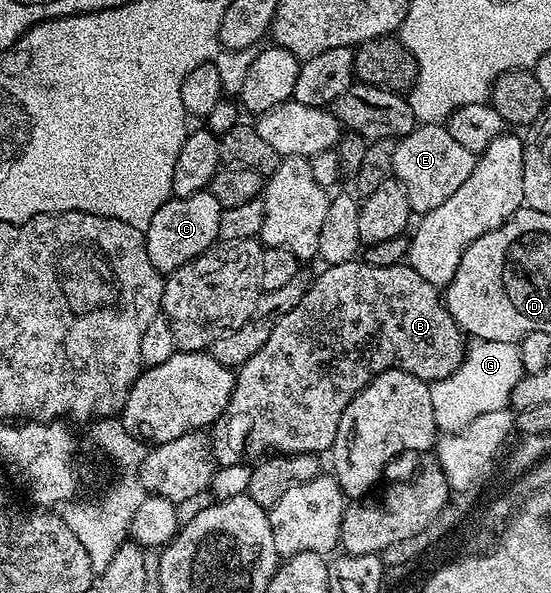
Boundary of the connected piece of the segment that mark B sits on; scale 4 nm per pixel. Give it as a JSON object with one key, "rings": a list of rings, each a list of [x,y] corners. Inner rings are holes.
{"rings":[[[356,258],[349,262],[324,267],[322,270],[324,272],[320,276],[316,275],[312,279],[305,298],[301,298],[301,302],[297,302],[297,306],[293,306],[293,310],[289,310],[289,314],[285,314],[285,318],[281,318],[277,326],[273,326],[273,334],[269,334],[265,346],[261,346],[261,350],[257,350],[257,354],[253,354],[253,358],[249,358],[249,362],[245,362],[235,372],[233,394],[223,413],[216,418],[209,429],[211,454],[216,465],[255,462],[270,452],[275,454],[330,453],[333,442],[337,438],[337,422],[341,422],[341,414],[345,414],[345,406],[349,406],[349,402],[353,402],[355,395],[377,374],[396,368],[432,382],[447,378],[461,366],[465,349],[465,333],[462,328],[459,328],[453,314],[449,314],[440,289],[434,284],[425,282],[425,278],[421,278],[421,274],[417,274],[417,270],[413,270],[410,264],[404,262],[393,266],[373,266]]]}

